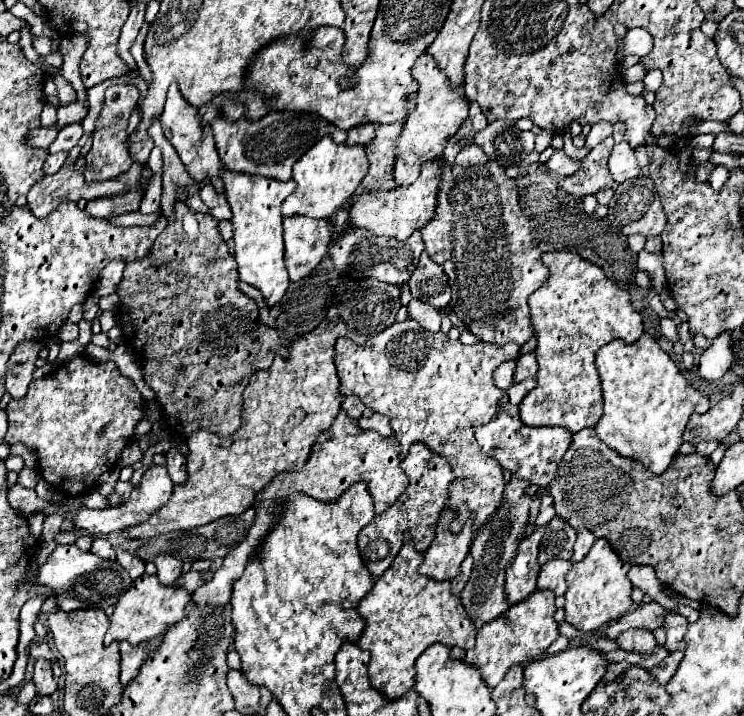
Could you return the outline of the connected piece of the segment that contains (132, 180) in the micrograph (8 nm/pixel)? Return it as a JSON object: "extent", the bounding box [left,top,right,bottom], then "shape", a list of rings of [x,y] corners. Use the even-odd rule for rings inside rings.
{"extent":[27,162,147,218],"shape":[[[67,162],[57,174],[53,176],[45,176],[43,180],[39,180],[27,194],[27,202],[29,202],[29,208],[33,210],[35,216],[39,218],[45,218],[53,208],[57,208],[57,204],[61,204],[61,200],[95,200],[95,198],[103,198],[103,196],[109,196],[109,194],[121,194],[121,192],[127,192],[131,188],[137,188],[137,186],[147,186],[147,182],[141,178],[141,164],[133,164],[129,168],[129,172],[125,172],[125,176],[121,176],[121,180],[103,180],[103,182],[91,182],[87,184],[83,174],[75,170],[75,162]]]}

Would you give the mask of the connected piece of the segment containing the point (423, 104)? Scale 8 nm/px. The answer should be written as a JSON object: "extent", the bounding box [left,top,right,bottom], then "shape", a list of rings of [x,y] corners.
{"extent":[393,52,469,186],"shape":[[[423,52],[415,66],[413,66],[413,78],[419,82],[417,92],[417,104],[413,112],[407,116],[407,124],[401,132],[401,140],[397,144],[397,160],[395,160],[395,172],[393,178],[397,180],[397,186],[409,186],[413,180],[417,180],[421,172],[421,164],[427,160],[435,160],[443,154],[447,142],[453,138],[453,134],[459,130],[463,120],[469,112],[469,100],[465,96],[465,88],[455,86],[449,82],[449,78],[441,72],[435,58],[427,52]]]}

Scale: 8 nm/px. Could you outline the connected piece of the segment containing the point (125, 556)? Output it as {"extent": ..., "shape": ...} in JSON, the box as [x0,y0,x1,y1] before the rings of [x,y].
{"extent":[117,550,145,580],"shape":[[[117,550],[117,562],[129,572],[131,580],[139,578],[139,576],[145,572],[145,562],[143,562],[139,556],[135,556],[135,554],[129,554],[129,552],[123,552],[123,550]]]}

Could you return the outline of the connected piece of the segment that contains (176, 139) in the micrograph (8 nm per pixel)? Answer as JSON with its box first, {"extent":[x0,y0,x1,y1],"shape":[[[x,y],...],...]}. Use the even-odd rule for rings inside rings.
{"extent":[161,84,225,194],"shape":[[[171,84],[169,92],[167,92],[167,102],[165,102],[165,112],[161,114],[161,126],[165,132],[165,138],[175,146],[175,150],[179,152],[189,176],[193,176],[193,180],[203,186],[205,182],[209,182],[217,194],[223,194],[223,180],[219,176],[219,172],[225,168],[217,148],[215,148],[215,140],[213,140],[213,132],[211,130],[203,130],[201,128],[201,116],[199,110],[195,106],[191,106],[189,102],[185,102],[185,98],[179,94],[177,84]]]}

